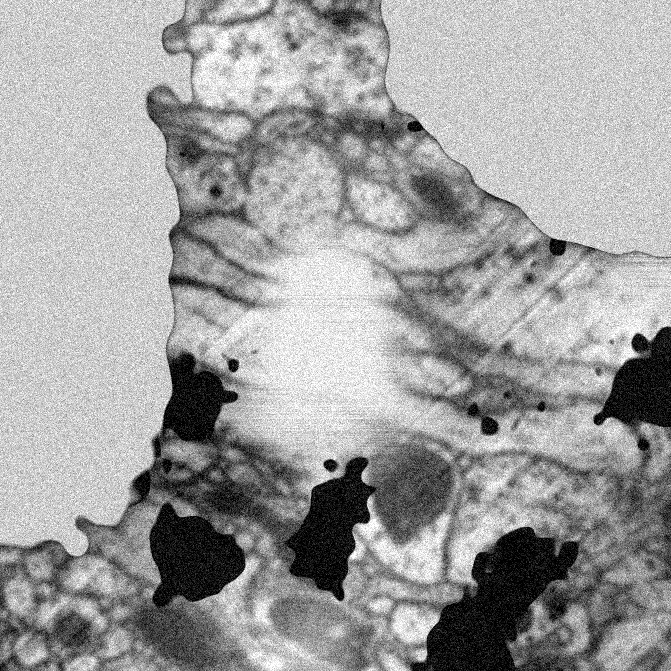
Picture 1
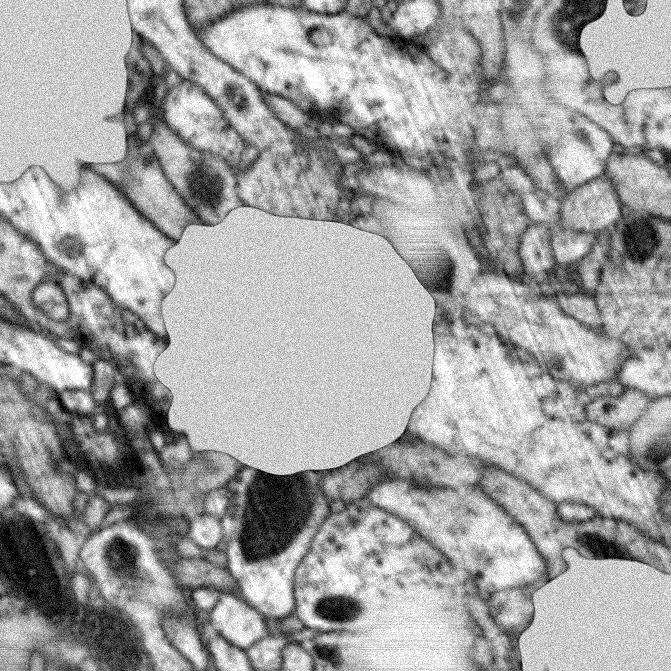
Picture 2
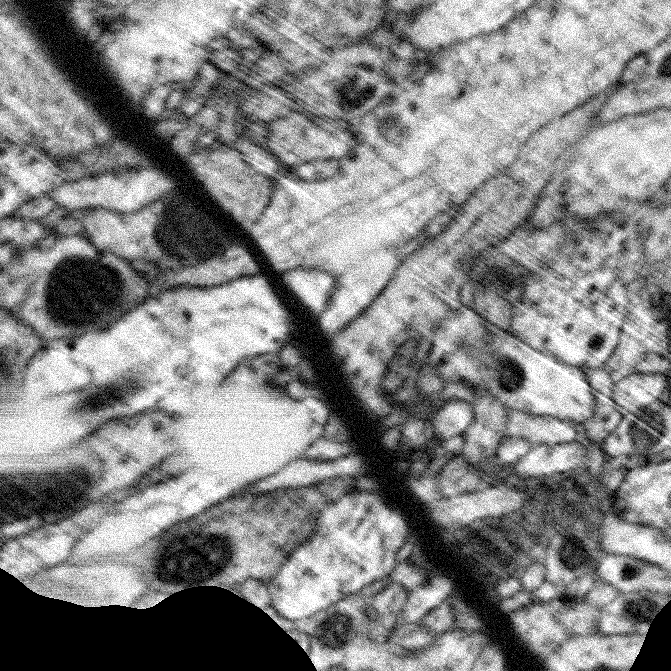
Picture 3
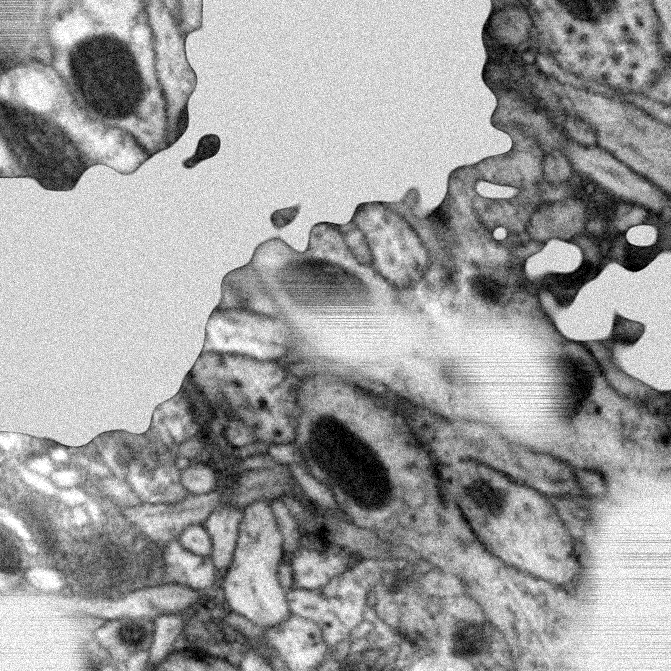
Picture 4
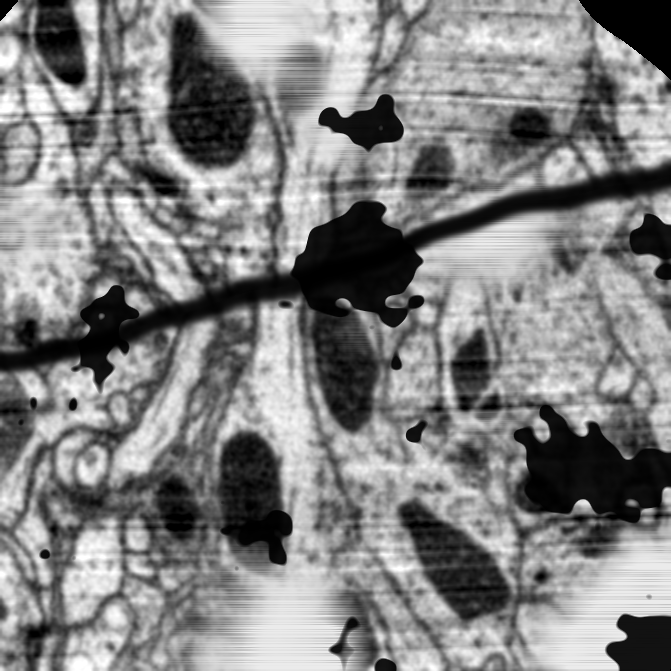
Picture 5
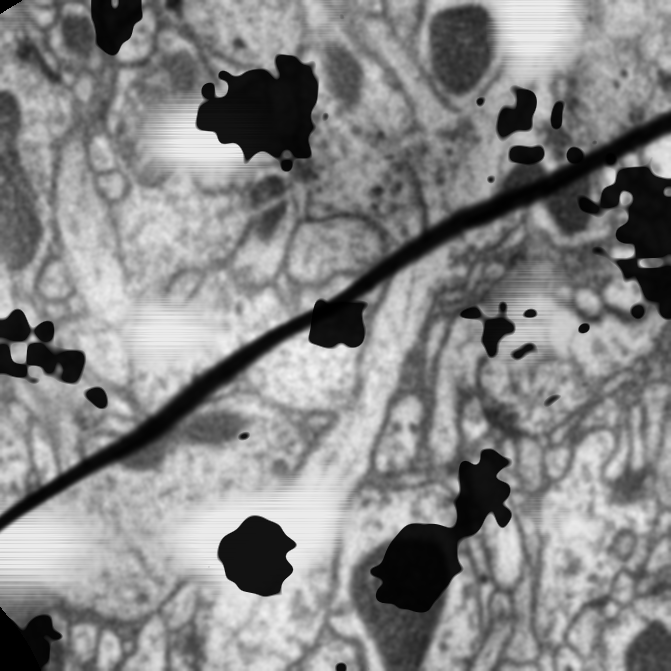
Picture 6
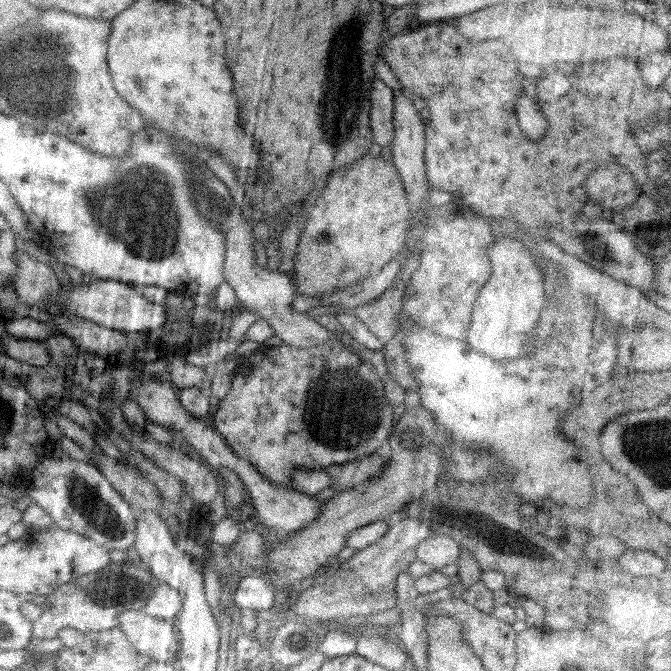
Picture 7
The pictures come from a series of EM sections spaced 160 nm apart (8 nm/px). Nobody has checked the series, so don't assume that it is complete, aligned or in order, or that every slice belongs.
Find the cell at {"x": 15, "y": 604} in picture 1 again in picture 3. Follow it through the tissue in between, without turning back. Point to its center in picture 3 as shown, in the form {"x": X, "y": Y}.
{"x": 337, "y": 634}

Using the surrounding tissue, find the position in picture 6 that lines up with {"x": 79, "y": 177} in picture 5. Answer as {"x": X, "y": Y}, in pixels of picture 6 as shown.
{"x": 539, "y": 578}

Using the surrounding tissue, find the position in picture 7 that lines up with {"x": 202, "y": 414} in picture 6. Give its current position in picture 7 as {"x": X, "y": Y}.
{"x": 357, "y": 88}

